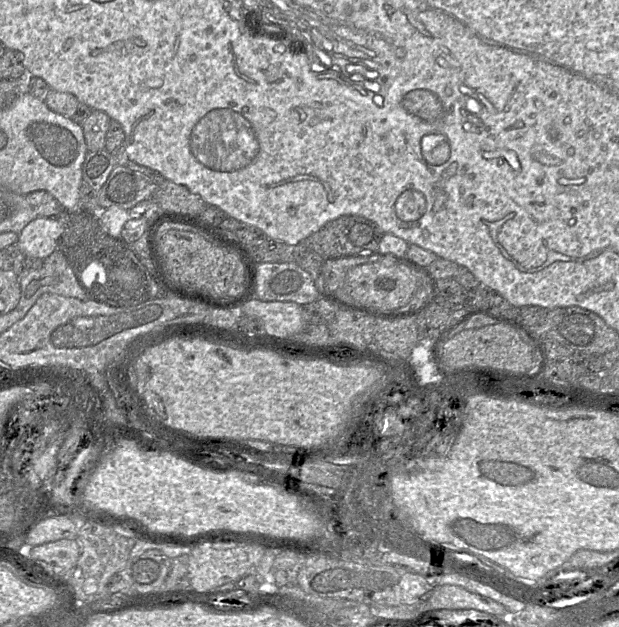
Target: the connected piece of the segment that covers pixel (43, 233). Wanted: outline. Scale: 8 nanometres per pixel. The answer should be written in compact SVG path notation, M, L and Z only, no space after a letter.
M37 217L18 234L18 246L25 257L45 259L58 247L62 222L55 217Z

